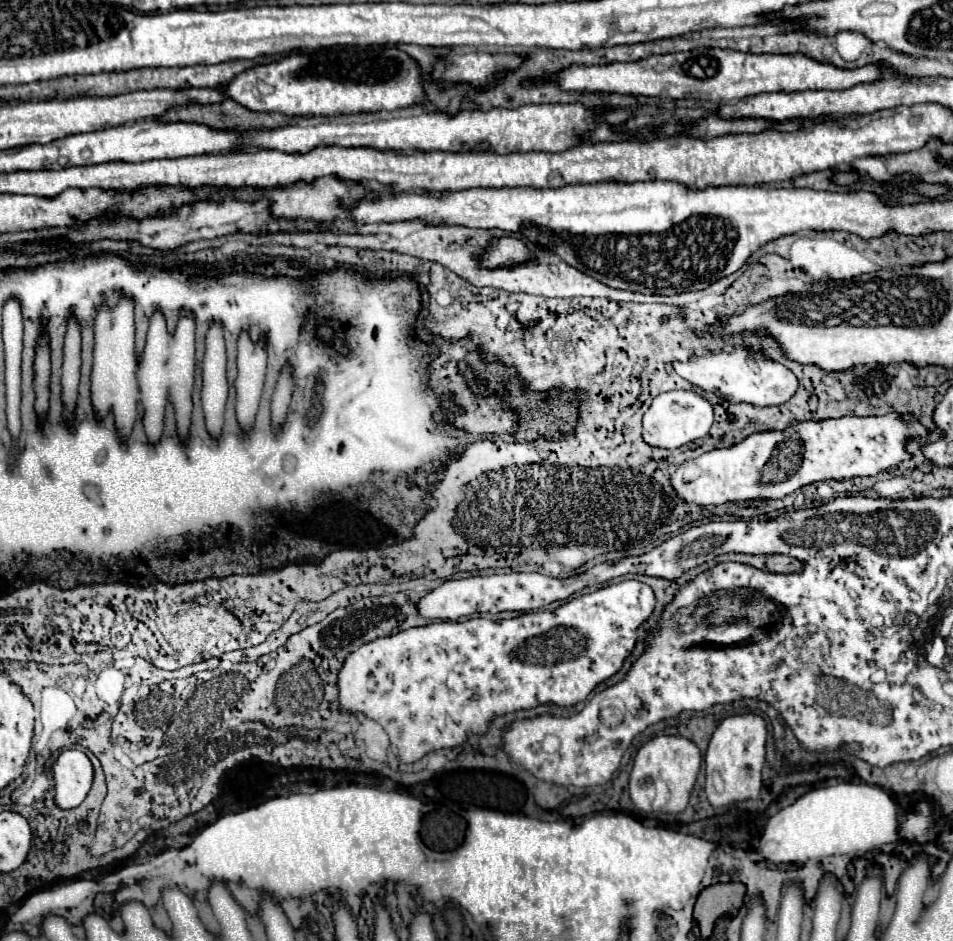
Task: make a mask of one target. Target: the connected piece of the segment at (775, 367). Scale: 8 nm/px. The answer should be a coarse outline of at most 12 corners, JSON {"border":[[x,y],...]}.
{"border":[[724,347],[672,363],[734,403],[780,405],[798,379],[762,351]]}

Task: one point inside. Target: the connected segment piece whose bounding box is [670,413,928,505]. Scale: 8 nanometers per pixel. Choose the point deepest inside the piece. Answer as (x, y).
(770, 464)

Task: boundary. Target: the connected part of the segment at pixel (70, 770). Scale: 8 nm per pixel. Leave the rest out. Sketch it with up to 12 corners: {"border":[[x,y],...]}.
{"border":[[62,751],[52,763],[54,805],[78,807],[94,769],[86,753]]}

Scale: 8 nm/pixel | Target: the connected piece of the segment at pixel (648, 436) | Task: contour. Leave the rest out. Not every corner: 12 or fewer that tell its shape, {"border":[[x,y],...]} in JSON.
{"border":[[658,395],[642,421],[648,445],[678,449],[708,433],[712,403]]}

